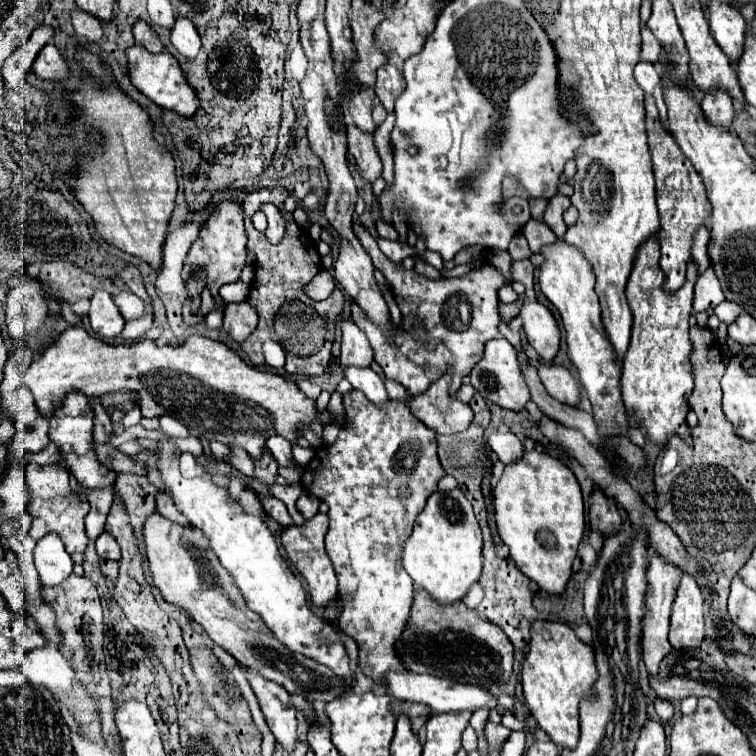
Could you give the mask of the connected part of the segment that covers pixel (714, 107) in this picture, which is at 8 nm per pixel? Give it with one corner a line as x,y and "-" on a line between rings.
721,90
707,92
701,100
701,108
703,108
707,120
717,126
729,126
735,116
733,100
729,100
729,96
725,96
725,92
721,92

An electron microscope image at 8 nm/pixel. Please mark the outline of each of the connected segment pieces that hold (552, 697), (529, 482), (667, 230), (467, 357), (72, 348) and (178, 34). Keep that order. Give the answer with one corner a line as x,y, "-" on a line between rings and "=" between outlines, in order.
533,620
529,652
523,660
521,682
525,700
549,738
563,748
575,748
579,740
579,702
591,694
591,686
597,680
593,648
581,642
575,632
563,622
=
511,432
491,434
489,444
497,458
509,464
499,484
493,488
499,536
509,546
511,558
527,578
537,582
545,592
561,594
571,576
571,564
585,530
585,506
579,482
559,458
537,450
525,452
523,456
521,440
=
645,96
645,112
647,112
645,124
647,124
647,136
649,136
649,150
653,154
653,172
657,182
659,220
661,220
661,228
657,232
661,242
661,270
667,276
665,292
675,292
685,282
685,268
691,258
693,232
705,222
711,208
709,208
707,192
705,192
705,186
701,184
699,172
685,158
675,138
669,132
665,132
665,128
661,128
659,112
651,96
=
363,224
361,244
371,256
373,266
383,272
403,316
401,324
393,328
393,340
389,342
389,336
385,336
385,332
381,332
381,328
377,328
365,316
363,308
359,308
355,302
351,304
351,316
367,334
375,352
375,362
383,368
385,378
403,384
413,394
419,394
425,392
425,388
429,388
433,380
439,380
447,372
447,368
453,368
449,392
457,394
457,390
461,388
461,378
471,372
477,360
481,360
485,342
499,336
497,324
501,318
497,310
497,290
505,284
501,272
485,264
483,268
473,270
461,278
429,280
415,270
405,270
401,262
391,262
379,250
375,238
367,232
=
69,326
57,340
57,344
49,346
45,354
31,362
25,372
25,384
33,392
37,408
42,416
49,419
55,404
53,400
65,398
71,390
81,390
87,396
103,396
107,392
125,392
137,390
141,396
141,412
145,418
153,416
173,416
183,426
187,426
191,436
205,436
207,440
219,440
223,444
243,446
251,458
261,456
261,448
265,446
269,434
279,434
287,438
291,444
297,442
301,426
309,426
319,420
321,424
335,422
333,414
317,408
317,400
307,398
291,378
257,370
245,364
227,344
209,340
205,336
189,336
181,346
157,346
153,340
143,338
129,346
125,344
105,344
103,340
91,336
81,326
=
177,16
171,28
171,44
189,60
193,60
201,48
199,32
187,16

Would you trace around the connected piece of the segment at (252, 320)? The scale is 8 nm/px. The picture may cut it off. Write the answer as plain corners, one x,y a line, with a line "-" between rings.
249,300
227,304
223,328
235,342
241,344
253,332
253,328
257,328
257,310
251,308

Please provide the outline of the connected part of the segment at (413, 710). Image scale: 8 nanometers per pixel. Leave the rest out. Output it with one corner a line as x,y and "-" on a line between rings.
391,700
391,710
393,710
395,716
405,714
411,720
413,734
419,734
419,730
425,724
425,720
429,720
429,716
433,714
433,710
425,708
423,704
401,704
399,700

